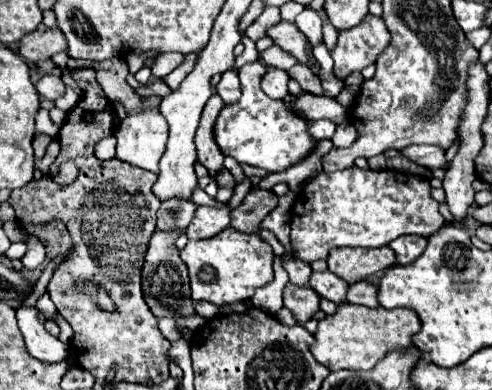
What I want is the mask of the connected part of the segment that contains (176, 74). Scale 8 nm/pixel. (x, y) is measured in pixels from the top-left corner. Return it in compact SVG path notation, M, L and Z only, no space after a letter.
M187 54L187 56L185 56L185 62L183 62L181 66L177 66L171 74L167 74L167 76L163 78L163 82L165 82L171 90L179 88L179 84L183 82L183 78L191 72L191 68L195 66L195 56L197 56L197 54Z

